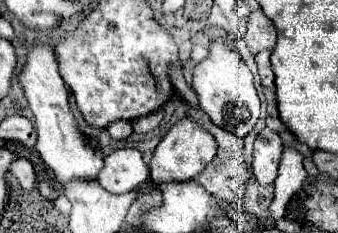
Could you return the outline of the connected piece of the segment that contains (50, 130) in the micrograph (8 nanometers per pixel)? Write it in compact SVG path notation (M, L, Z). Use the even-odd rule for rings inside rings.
M44 43L34 45L32 51L28 53L28 63L20 73L20 85L34 113L34 123L38 131L36 151L40 153L42 161L56 173L56 179L60 183L98 179L98 173L104 165L104 153L100 147L92 143L90 137L86 137L78 129L74 113L68 103L68 89L58 73L58 63L54 59L54 53Z

